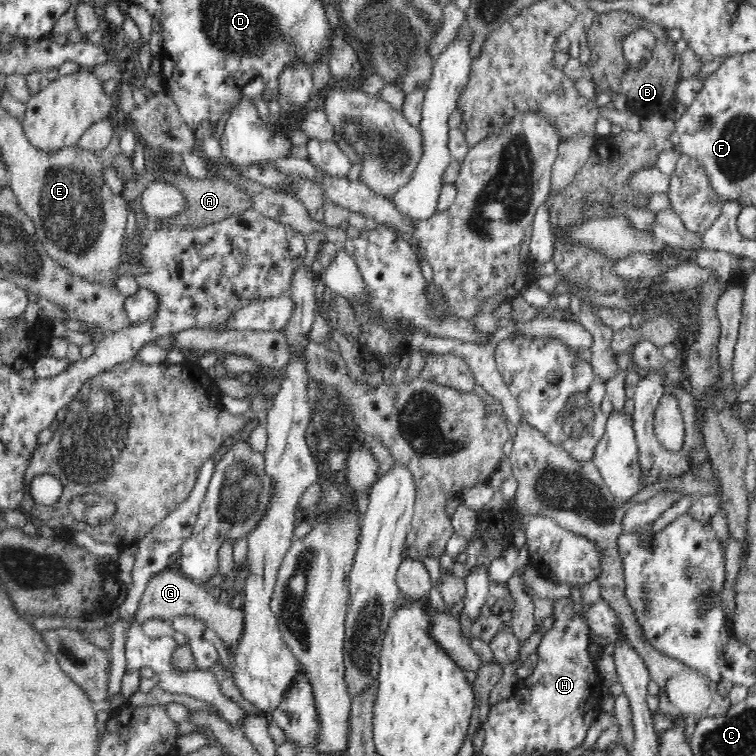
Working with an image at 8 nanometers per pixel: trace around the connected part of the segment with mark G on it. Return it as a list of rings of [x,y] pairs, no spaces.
[[[166,569],[151,578],[148,584],[147,596],[140,601],[137,609],[137,619],[141,626],[150,618],[163,618],[172,622],[178,616],[193,616],[206,623],[207,627],[216,631],[222,642],[227,647],[230,656],[234,656],[234,650],[238,648],[238,640],[244,631],[244,614],[240,610],[234,610],[226,601],[219,599],[201,583],[188,579],[180,571],[172,572]]]

